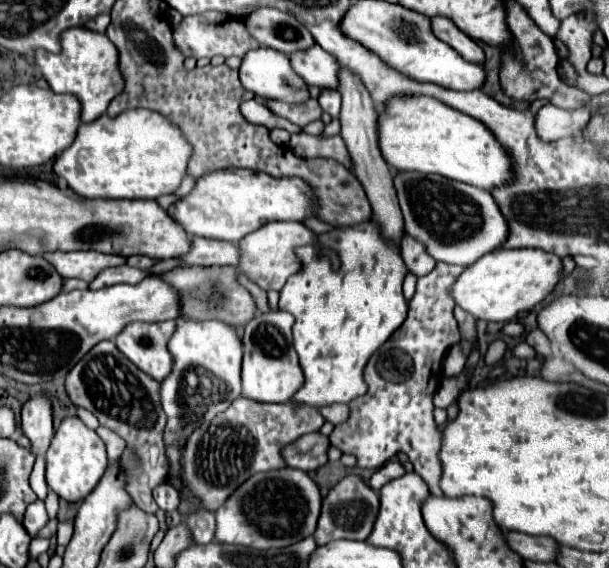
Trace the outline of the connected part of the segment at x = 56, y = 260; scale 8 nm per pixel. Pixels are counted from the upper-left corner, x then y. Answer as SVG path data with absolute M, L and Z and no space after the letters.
M48 252L44 258L60 272L62 278L80 278L92 282L98 272L110 266L126 264L124 256L108 256L102 252Z

